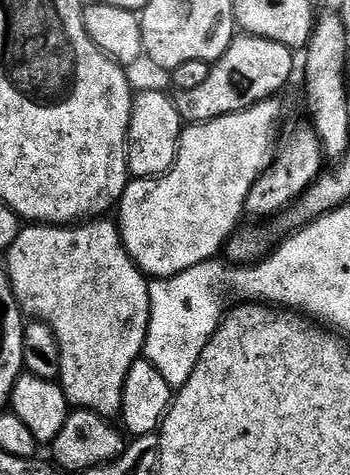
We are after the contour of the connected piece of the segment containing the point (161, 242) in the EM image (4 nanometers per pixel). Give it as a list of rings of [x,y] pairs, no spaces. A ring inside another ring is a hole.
[[[271,98],[262,104],[258,104],[255,108],[249,108],[247,112],[237,112],[236,114],[228,114],[221,116],[215,120],[209,120],[203,124],[192,124],[183,127],[182,137],[178,143],[178,157],[170,171],[164,173],[163,176],[153,180],[135,180],[131,179],[126,186],[126,193],[123,194],[121,201],[116,209],[116,223],[119,232],[122,233],[122,244],[126,248],[126,252],[134,259],[134,263],[138,268],[150,278],[172,277],[180,274],[184,270],[188,270],[192,266],[200,266],[206,260],[213,260],[225,249],[231,236],[235,235],[238,219],[244,216],[246,212],[246,199],[248,198],[248,190],[252,190],[252,186],[258,179],[266,173],[267,168],[274,162],[276,155],[276,136],[274,140],[274,123],[278,120],[278,103],[277,99]]]

